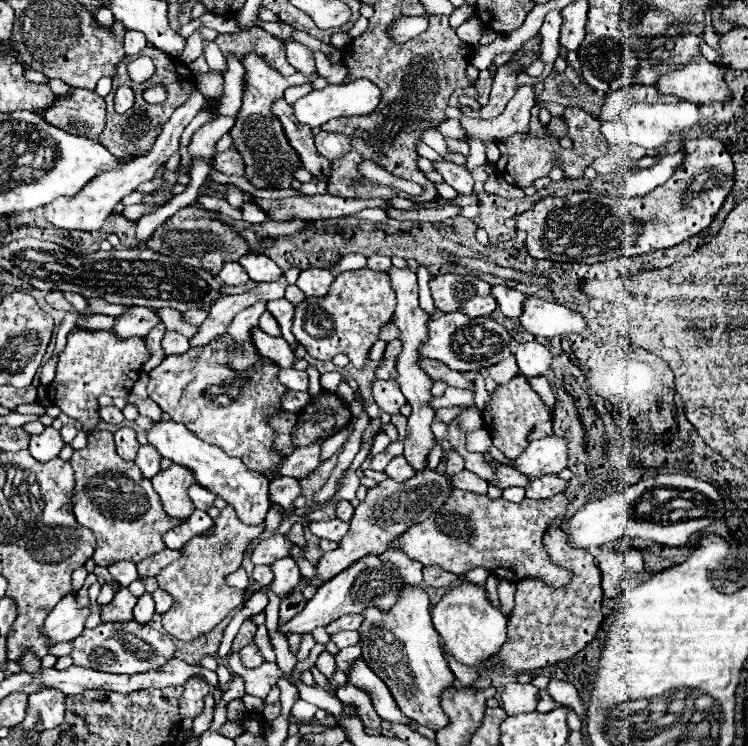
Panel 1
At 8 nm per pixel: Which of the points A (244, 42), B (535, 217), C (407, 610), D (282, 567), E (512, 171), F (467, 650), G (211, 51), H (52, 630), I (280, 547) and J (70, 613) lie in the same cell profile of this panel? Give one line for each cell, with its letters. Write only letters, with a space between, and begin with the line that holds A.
A
B
C
D
E
F
G
H J
I

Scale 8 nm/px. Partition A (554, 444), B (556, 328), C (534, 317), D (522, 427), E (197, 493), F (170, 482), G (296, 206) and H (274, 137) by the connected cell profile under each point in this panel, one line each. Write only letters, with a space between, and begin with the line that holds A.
A
B C
D
E
F
G
H

